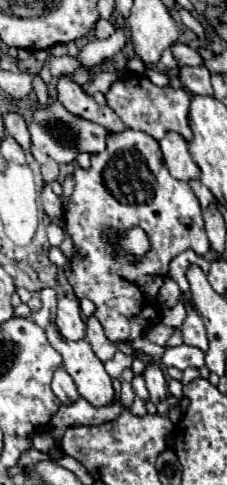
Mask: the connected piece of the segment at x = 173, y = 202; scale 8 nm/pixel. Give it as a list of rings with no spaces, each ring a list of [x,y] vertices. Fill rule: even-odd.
[[[123,130],[117,134],[109,134],[107,148],[91,156],[91,170],[83,170],[79,166],[75,168],[73,184],[75,190],[71,194],[65,222],[67,222],[67,234],[73,238],[73,252],[81,252],[83,258],[73,260],[71,270],[65,272],[67,280],[79,298],[89,298],[97,306],[95,316],[103,324],[109,340],[125,342],[127,338],[145,336],[149,328],[159,320],[157,292],[167,276],[171,258],[187,248],[195,250],[201,256],[207,254],[211,248],[203,226],[199,200],[187,182],[171,178],[171,174],[163,164],[163,156],[159,152],[157,140],[137,130]],[[131,224],[139,224],[141,228],[147,228],[147,234],[151,236],[151,244],[153,244],[151,256],[147,256],[147,260],[143,260],[139,268],[127,268],[127,264],[119,264],[119,260],[111,260],[111,248],[107,248],[107,244],[99,240],[99,232],[103,228],[131,228]]]

